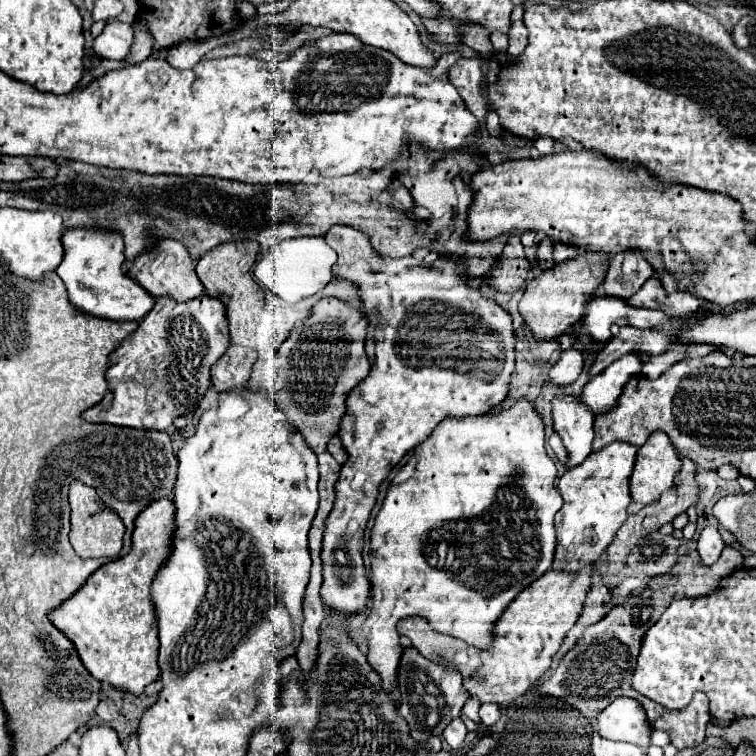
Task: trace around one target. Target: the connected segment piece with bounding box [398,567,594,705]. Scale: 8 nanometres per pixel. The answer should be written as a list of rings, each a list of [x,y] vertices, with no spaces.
[[[586,567],[576,573],[568,571],[546,571],[540,579],[536,579],[506,611],[500,615],[498,623],[494,623],[494,643],[486,651],[478,651],[462,639],[454,639],[452,635],[442,635],[430,627],[428,619],[406,617],[398,623],[398,631],[410,637],[412,645],[428,659],[434,655],[446,657],[452,665],[456,665],[462,673],[464,687],[470,697],[476,697],[480,703],[496,703],[508,705],[518,695],[526,693],[530,685],[534,685],[550,667],[552,655],[558,651],[564,635],[576,623],[582,613],[586,593],[592,587],[594,569]]]

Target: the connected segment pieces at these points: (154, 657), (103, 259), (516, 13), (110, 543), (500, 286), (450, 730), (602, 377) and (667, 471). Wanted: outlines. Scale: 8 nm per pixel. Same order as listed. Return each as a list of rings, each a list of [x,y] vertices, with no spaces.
[[[162,497],[138,515],[132,551],[94,571],[74,597],[50,613],[52,623],[76,645],[78,655],[92,677],[132,695],[144,693],[146,685],[160,677],[160,643],[156,615],[150,603],[150,583],[170,551],[168,543],[172,533],[174,503],[172,497]]]
[[[66,229],[62,243],[64,259],[56,273],[64,281],[68,299],[78,311],[110,321],[140,321],[154,307],[154,297],[122,271],[124,241],[120,233],[100,229]]]
[[[522,5],[514,7],[514,11],[512,11],[512,27],[510,27],[510,33],[508,33],[508,43],[510,43],[508,53],[512,57],[518,57],[526,49],[528,33],[526,33],[526,27],[522,23],[522,13],[524,13]]]
[[[74,479],[74,483],[70,483],[68,501],[72,507],[70,543],[72,543],[74,551],[78,553],[78,557],[82,557],[82,559],[100,559],[100,557],[116,559],[120,555],[122,537],[126,531],[124,523],[122,523],[122,519],[118,519],[116,511],[106,507],[106,503],[102,503],[102,499],[98,499],[98,493],[94,491],[94,487],[82,483],[80,479]]]
[[[510,235],[502,255],[492,263],[484,283],[496,293],[516,295],[520,291],[520,285],[526,281],[528,271],[530,263],[524,257],[520,235]]]
[[[458,717],[458,719],[452,719],[452,723],[444,729],[444,741],[452,747],[452,749],[458,749],[462,743],[464,743],[464,737],[466,737],[466,725],[464,721]]]
[[[636,353],[622,355],[586,383],[580,399],[595,416],[602,414],[614,407],[618,395],[622,393],[622,387],[632,375],[638,375],[640,369],[642,361]]]
[[[654,431],[642,447],[638,447],[634,471],[630,477],[630,497],[640,505],[658,501],[660,493],[674,485],[680,459],[664,431]]]

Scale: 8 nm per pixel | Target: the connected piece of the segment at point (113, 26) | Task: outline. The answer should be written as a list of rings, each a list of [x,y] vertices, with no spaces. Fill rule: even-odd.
[[[114,21],[104,27],[98,35],[98,43],[94,43],[94,53],[104,59],[124,59],[130,53],[134,43],[134,31],[130,23]]]

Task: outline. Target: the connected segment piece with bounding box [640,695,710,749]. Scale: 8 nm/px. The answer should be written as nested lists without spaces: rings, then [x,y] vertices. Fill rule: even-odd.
[[[700,695],[700,701],[692,701],[684,709],[666,709],[650,699],[642,699],[640,703],[646,707],[652,727],[668,731],[676,749],[696,747],[704,741],[704,729],[710,721],[706,697]]]

